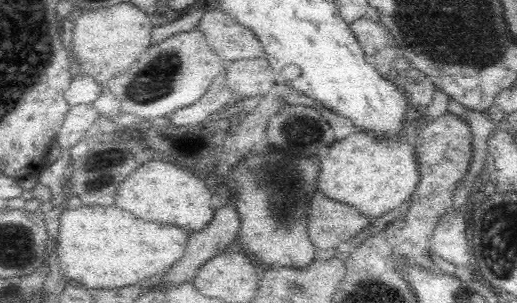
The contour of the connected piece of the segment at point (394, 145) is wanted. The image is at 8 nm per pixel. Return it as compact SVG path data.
M359 130L339 142L332 141L329 153L319 159L319 191L331 200L355 207L367 222L410 200L419 182L417 155L404 134L392 139L377 139Z

